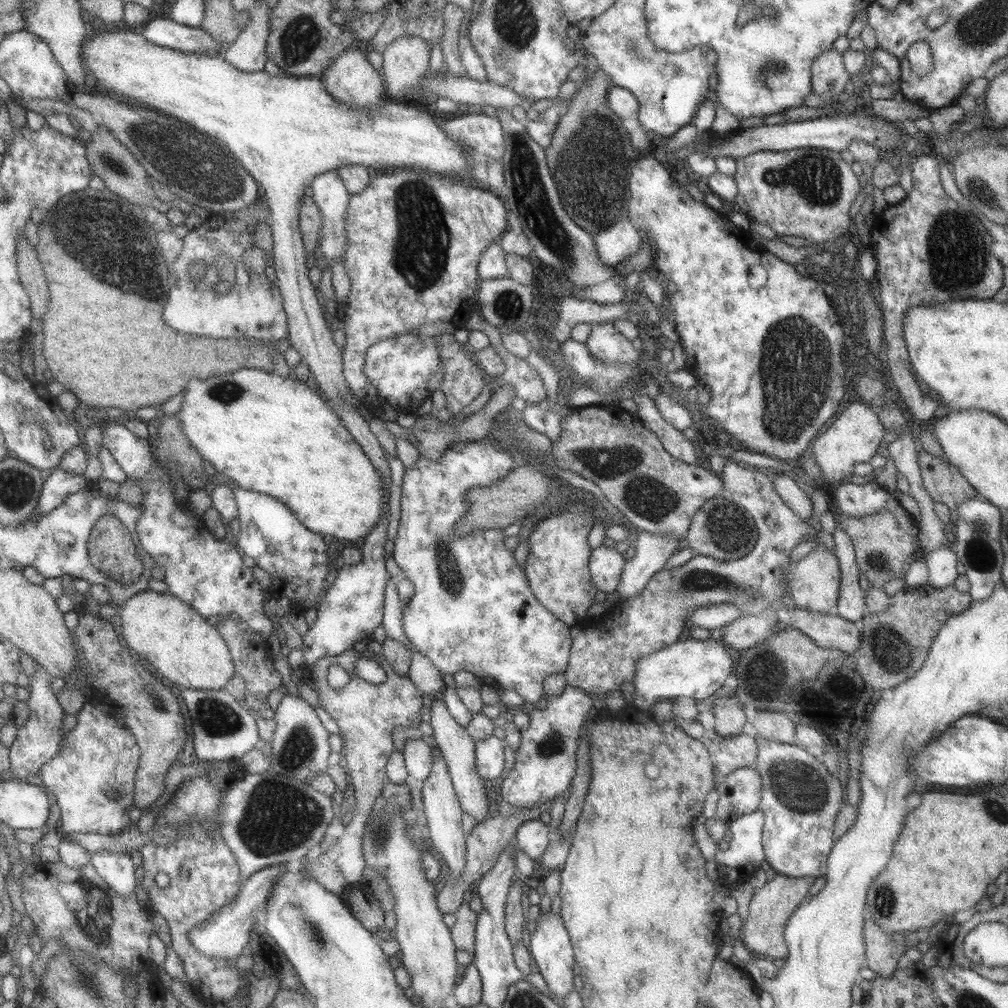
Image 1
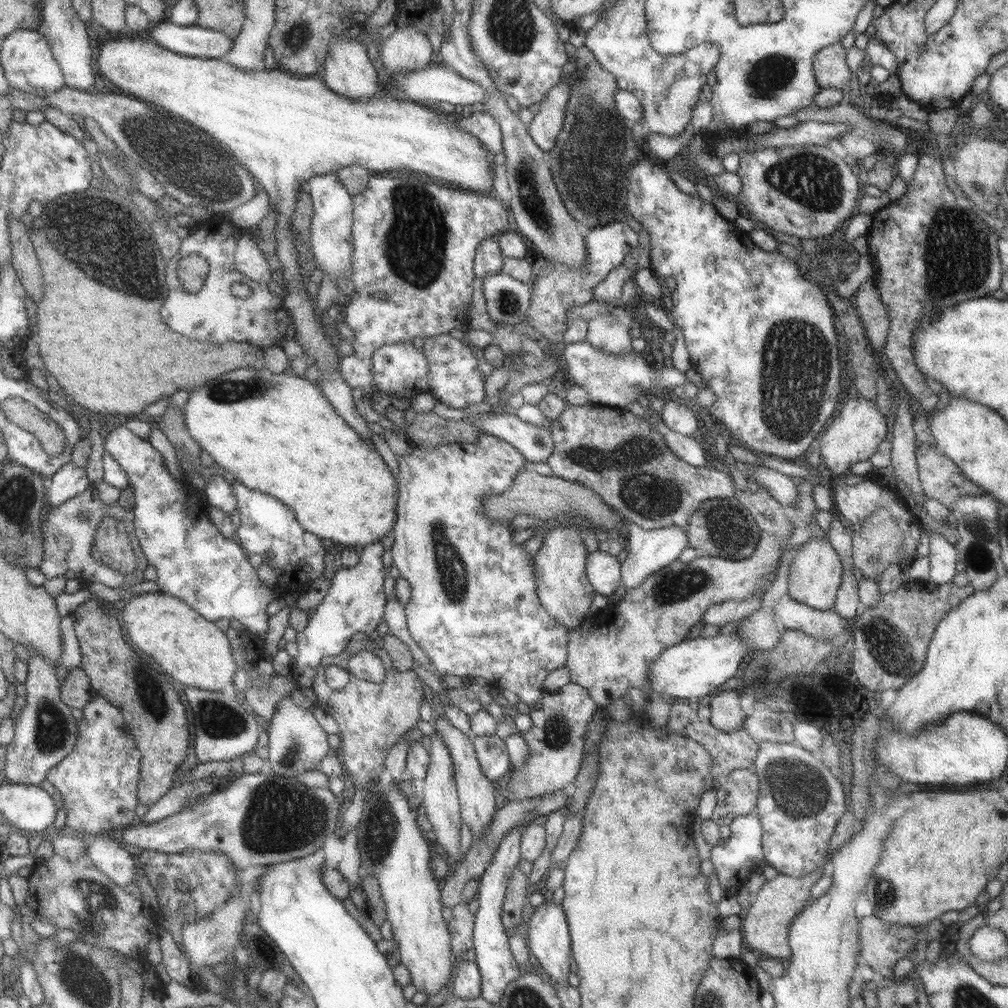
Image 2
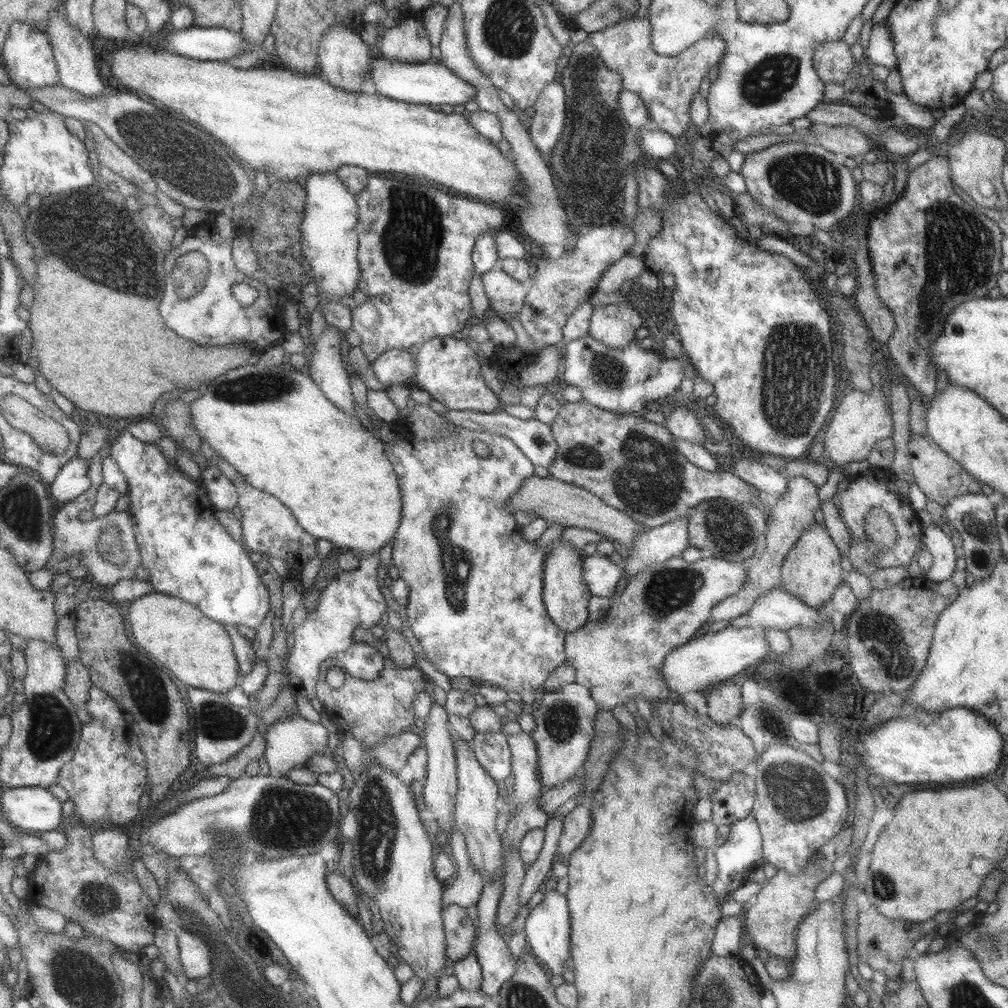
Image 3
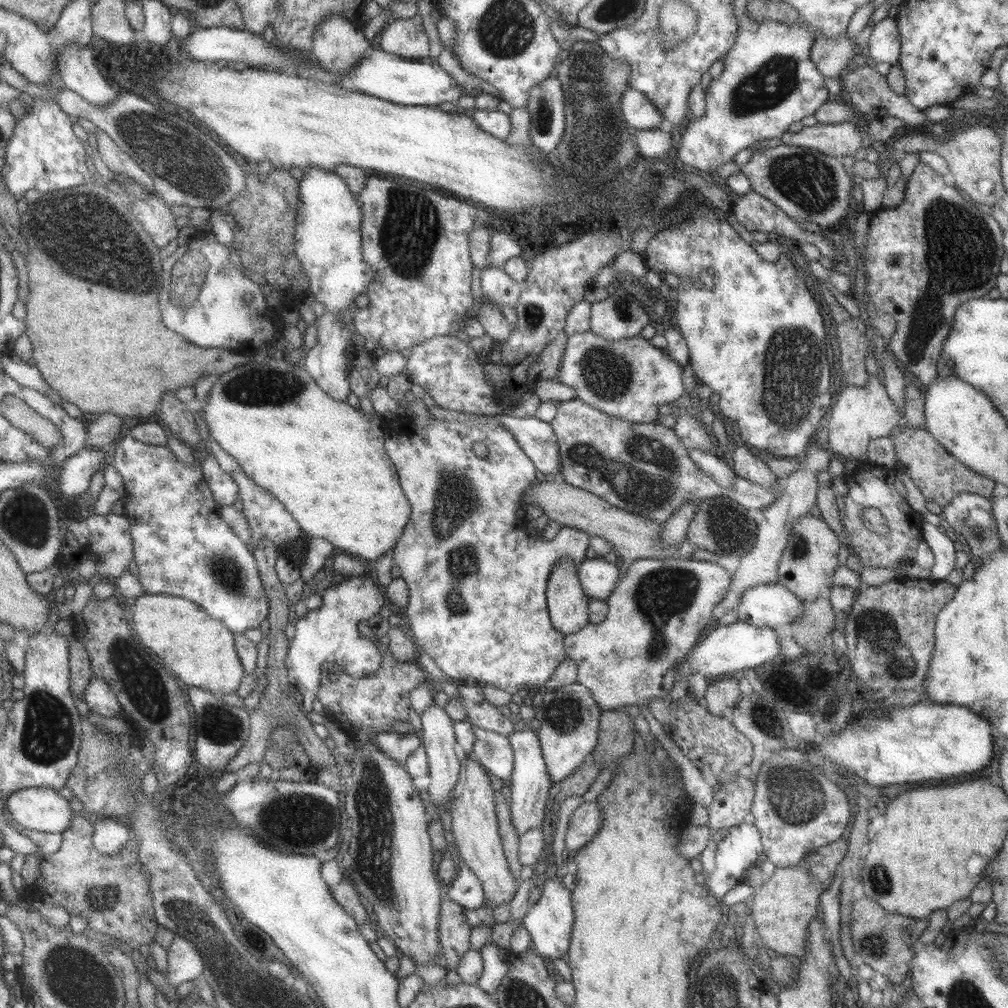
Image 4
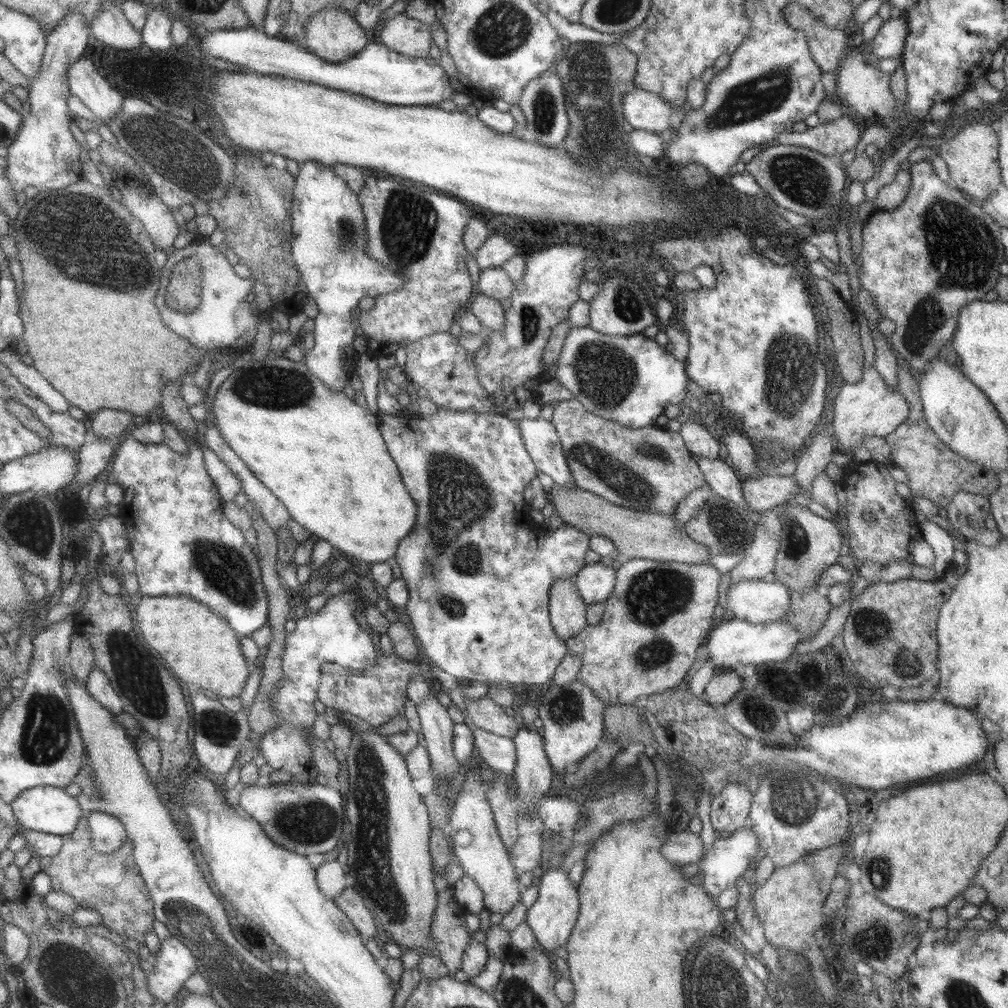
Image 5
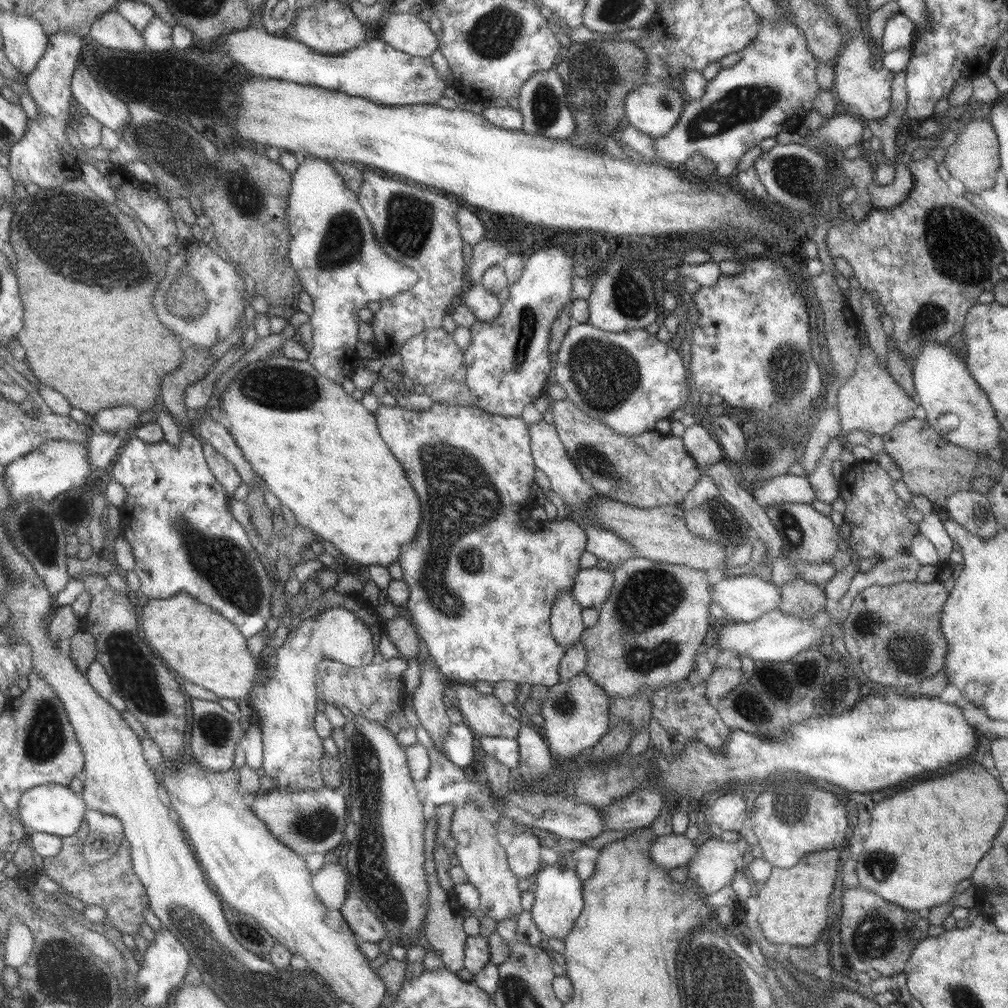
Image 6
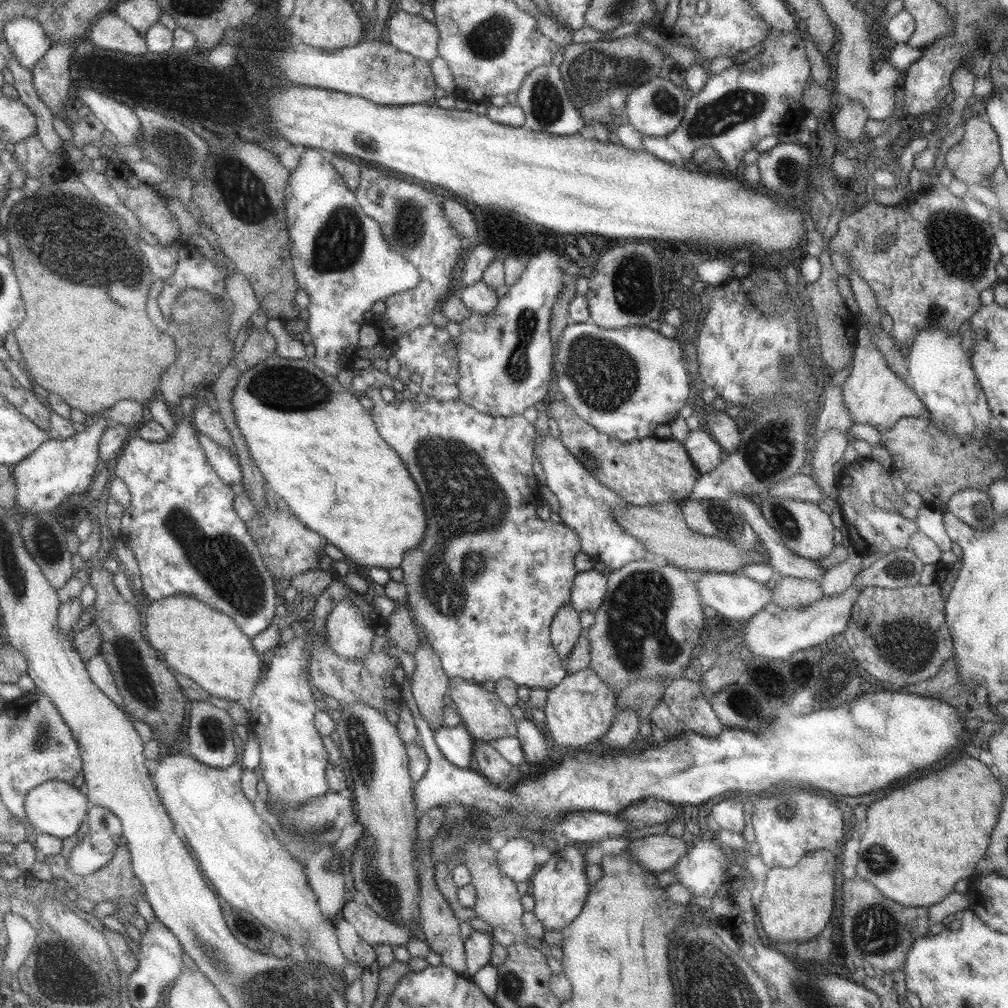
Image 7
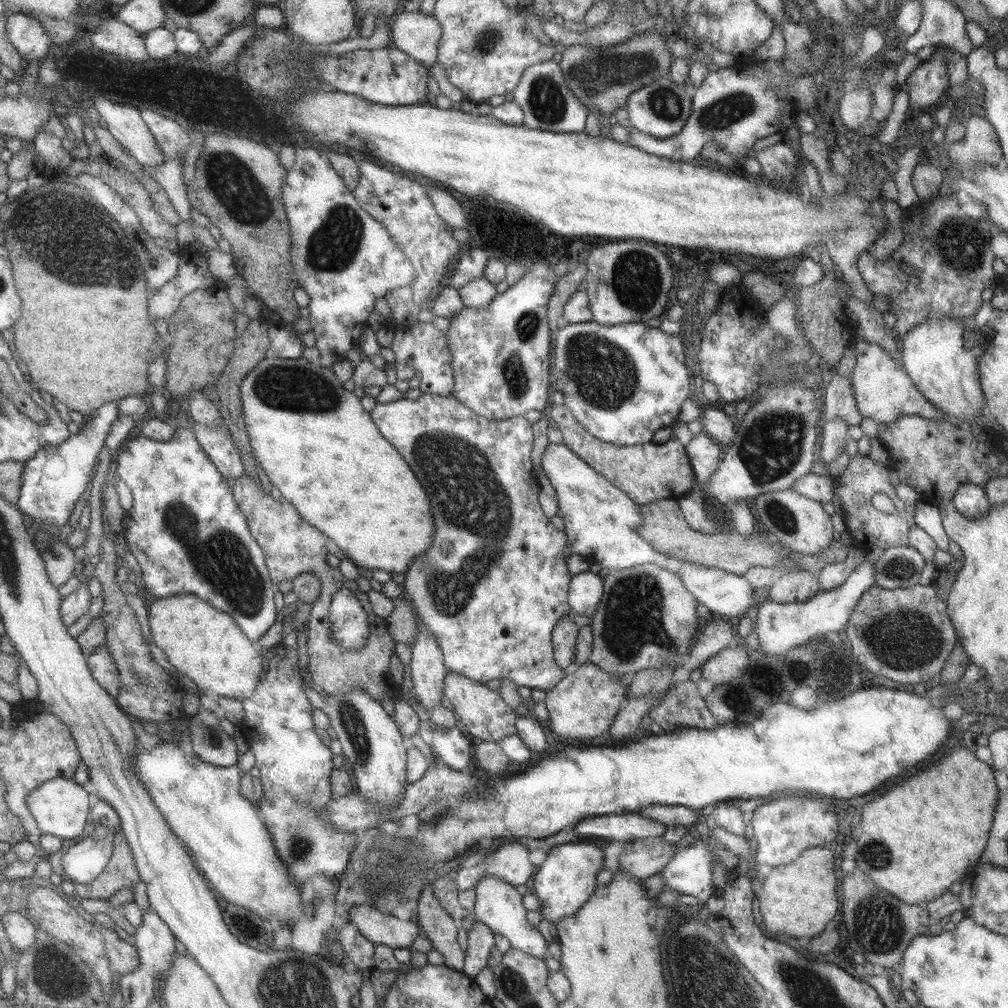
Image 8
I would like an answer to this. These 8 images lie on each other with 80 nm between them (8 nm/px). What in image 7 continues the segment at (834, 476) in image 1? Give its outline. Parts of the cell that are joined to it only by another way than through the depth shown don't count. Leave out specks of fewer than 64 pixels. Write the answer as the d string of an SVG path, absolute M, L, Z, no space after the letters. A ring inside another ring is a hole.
M860 323L855 333L854 356L851 371L840 386L843 404L855 424L867 424L881 432L891 428L900 418L918 417L926 411L920 398L911 390L909 381L899 378L886 365L879 349L870 339L870 332Z

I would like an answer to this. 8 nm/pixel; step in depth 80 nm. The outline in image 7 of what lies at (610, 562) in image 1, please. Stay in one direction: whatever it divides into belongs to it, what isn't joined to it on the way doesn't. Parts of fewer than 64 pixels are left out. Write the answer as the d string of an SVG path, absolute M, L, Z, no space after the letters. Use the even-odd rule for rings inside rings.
M590 569L586 572L577 572L570 588L571 606L578 612L594 613L602 603L606 593L607 578Z

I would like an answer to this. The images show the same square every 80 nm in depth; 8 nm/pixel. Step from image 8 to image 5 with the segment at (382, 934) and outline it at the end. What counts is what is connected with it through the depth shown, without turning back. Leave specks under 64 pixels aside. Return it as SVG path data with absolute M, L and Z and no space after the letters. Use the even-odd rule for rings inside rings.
M347 885L334 898L334 903L347 916L351 926L359 932L364 939L376 936L379 926L370 910L364 905L363 899L351 886Z

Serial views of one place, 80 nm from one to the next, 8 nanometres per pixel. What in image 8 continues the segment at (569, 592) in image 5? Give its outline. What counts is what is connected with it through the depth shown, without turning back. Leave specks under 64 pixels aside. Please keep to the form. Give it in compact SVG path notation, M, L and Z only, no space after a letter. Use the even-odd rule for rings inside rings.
M572 613L562 616L551 631L553 658L564 670L574 657L578 626L573 623Z

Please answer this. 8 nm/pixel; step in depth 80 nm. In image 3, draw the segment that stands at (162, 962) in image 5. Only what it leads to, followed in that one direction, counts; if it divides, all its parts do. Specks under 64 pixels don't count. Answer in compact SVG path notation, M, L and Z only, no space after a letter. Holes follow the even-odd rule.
M184 930L178 942L183 962L183 978L188 981L209 975L211 946L191 930Z

